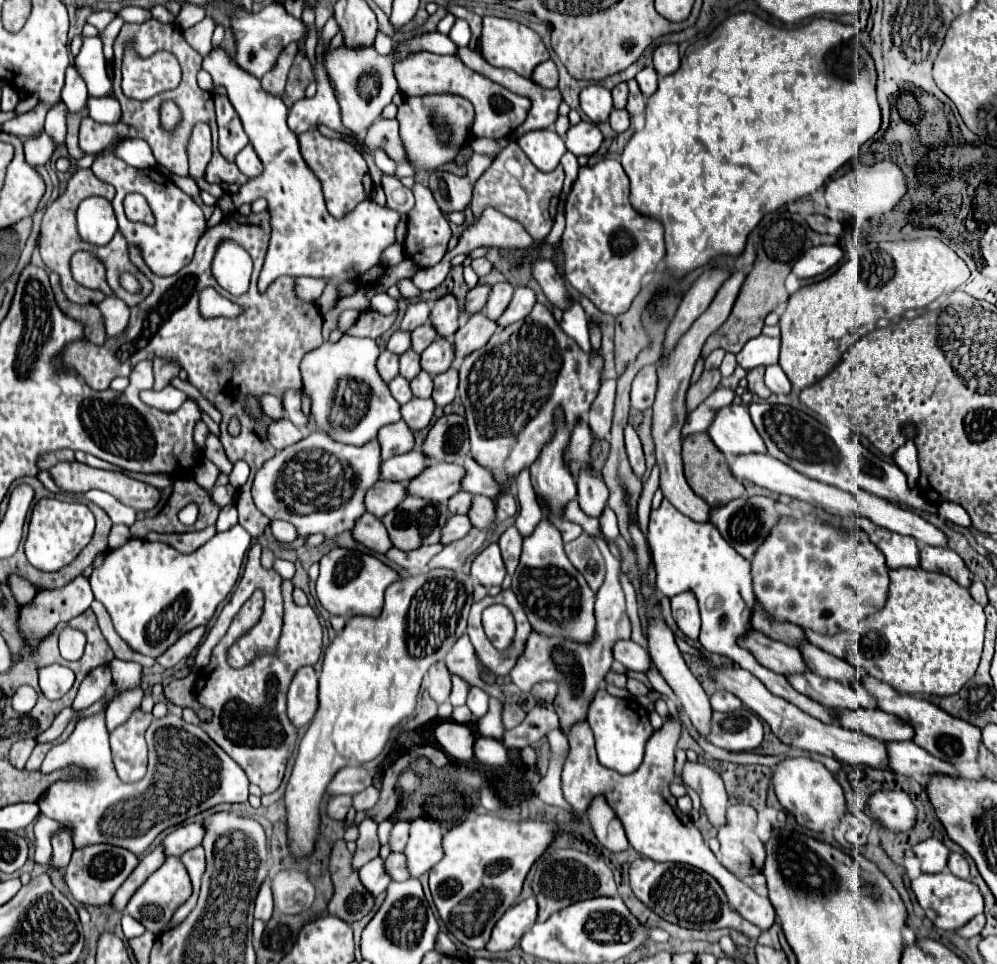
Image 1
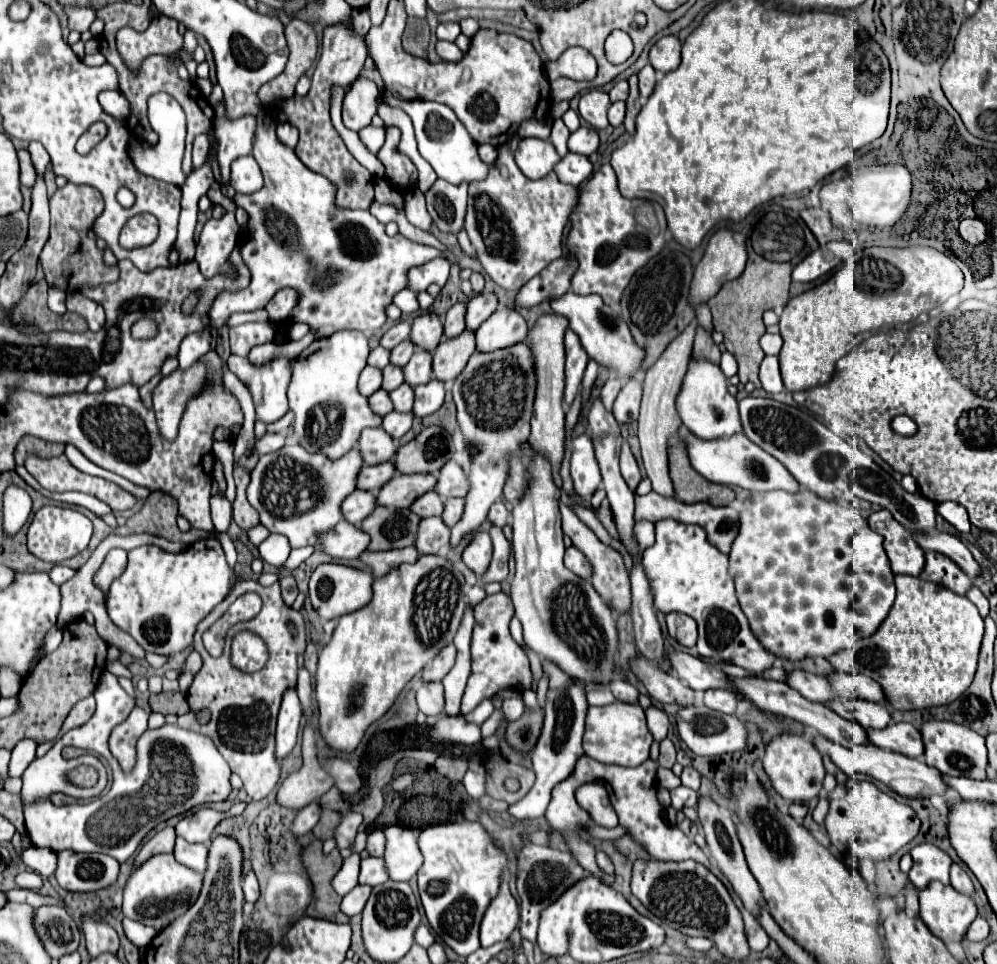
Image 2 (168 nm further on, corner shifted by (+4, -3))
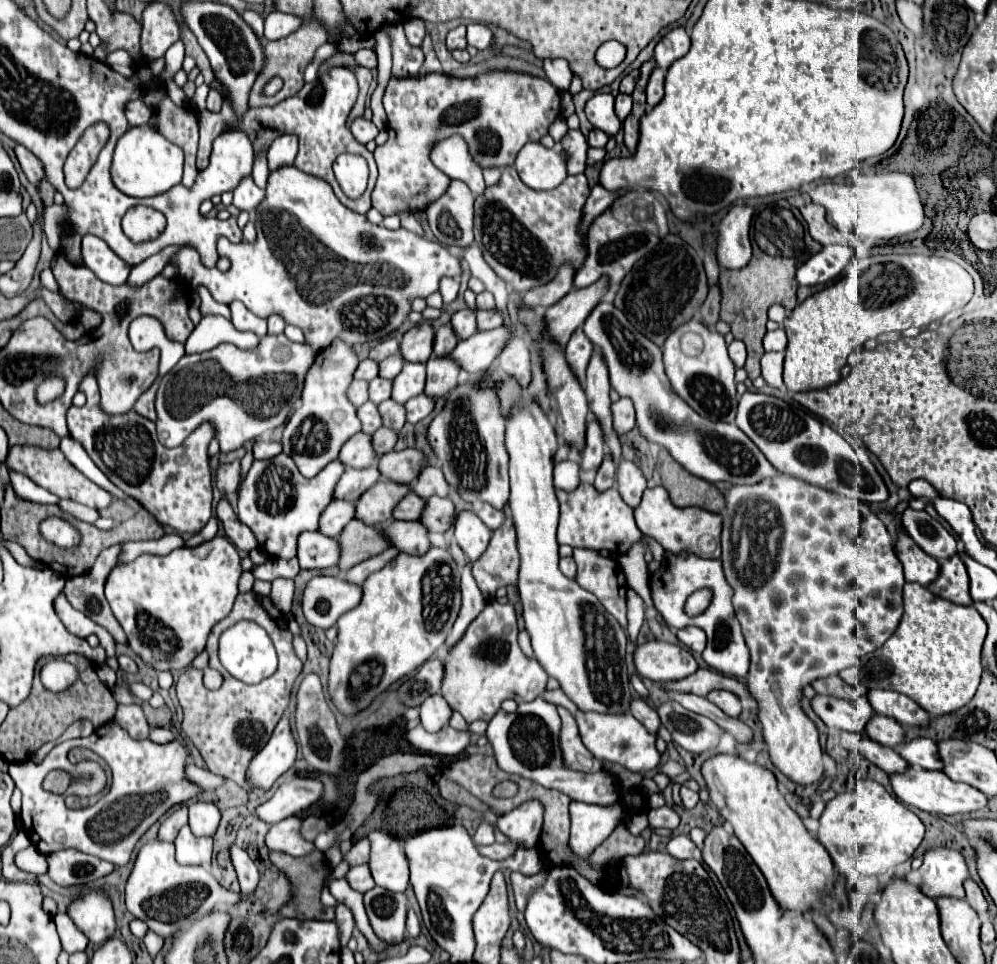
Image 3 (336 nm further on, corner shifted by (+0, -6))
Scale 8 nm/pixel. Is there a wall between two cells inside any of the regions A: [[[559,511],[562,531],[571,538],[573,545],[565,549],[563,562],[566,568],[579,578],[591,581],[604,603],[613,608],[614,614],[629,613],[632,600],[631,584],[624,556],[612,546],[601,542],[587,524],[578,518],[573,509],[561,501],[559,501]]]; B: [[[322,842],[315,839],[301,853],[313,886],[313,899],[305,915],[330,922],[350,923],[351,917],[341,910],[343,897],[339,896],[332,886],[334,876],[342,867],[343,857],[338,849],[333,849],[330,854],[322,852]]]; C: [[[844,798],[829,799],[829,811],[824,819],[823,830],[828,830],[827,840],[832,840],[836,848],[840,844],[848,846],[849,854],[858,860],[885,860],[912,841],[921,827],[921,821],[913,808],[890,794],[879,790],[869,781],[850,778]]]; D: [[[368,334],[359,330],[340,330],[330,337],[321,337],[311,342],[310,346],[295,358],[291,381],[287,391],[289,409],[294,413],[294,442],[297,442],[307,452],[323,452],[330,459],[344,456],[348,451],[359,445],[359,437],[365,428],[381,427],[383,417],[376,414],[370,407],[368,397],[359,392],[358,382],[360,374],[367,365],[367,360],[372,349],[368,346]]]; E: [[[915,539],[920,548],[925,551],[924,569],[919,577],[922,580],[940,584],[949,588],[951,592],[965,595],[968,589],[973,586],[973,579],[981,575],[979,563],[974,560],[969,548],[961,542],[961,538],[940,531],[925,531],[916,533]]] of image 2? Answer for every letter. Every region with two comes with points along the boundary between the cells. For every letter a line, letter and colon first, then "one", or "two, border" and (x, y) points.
A: two, border (573, 546), (590, 564), (592, 571), (591, 580)
B: one
C: one
D: one
E: two, border (925, 551), (938, 551), (947, 555), (972, 579)

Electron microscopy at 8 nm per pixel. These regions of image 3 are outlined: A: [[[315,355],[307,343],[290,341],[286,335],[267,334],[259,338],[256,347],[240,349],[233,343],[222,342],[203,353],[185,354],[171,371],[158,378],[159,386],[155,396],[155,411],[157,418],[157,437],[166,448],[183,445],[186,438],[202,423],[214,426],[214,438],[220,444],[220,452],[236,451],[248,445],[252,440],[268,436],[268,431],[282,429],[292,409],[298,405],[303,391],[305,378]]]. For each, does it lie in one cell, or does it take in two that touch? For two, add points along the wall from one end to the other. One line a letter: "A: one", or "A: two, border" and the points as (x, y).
A: one

